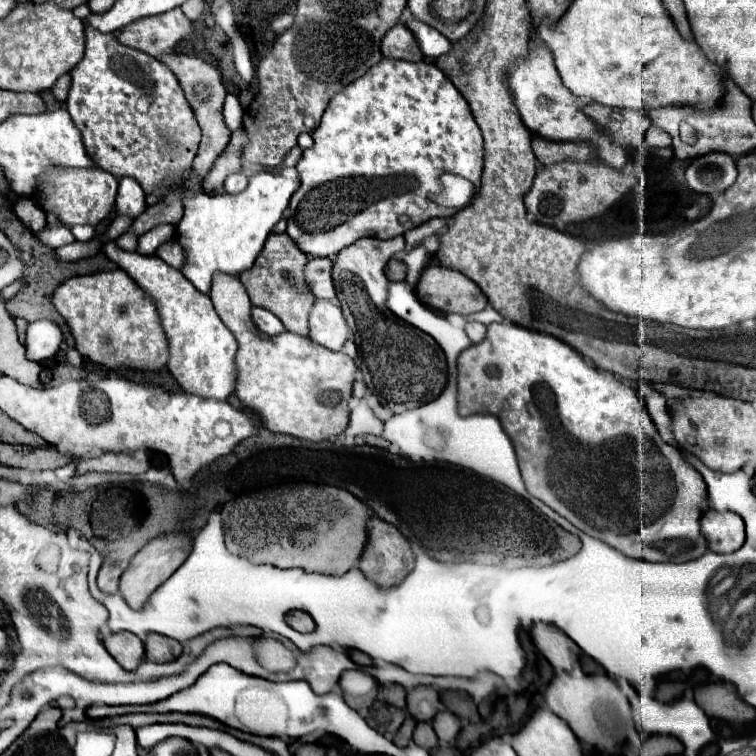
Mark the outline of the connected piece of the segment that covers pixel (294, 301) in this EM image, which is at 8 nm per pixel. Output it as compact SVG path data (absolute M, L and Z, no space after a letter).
M272 232L252 268L242 272L240 276L252 304L268 308L282 320L286 330L300 336L308 336L308 316L314 306L314 294L304 282L304 266L308 264L308 260L310 260L308 254L304 254L286 232L282 234Z

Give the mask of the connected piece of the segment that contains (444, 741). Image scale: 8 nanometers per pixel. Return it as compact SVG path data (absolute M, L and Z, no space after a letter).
M446 710L438 712L438 716L432 720L432 726L434 726L442 746L454 746L456 736L458 736L458 732L462 728L458 716L454 716L452 712L446 712Z

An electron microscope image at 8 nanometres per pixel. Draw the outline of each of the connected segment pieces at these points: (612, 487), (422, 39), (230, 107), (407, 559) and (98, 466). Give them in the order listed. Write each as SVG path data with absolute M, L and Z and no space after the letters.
M492 322L486 326L486 338L478 344L472 344L458 356L458 412L462 416L470 414L494 414L500 422L504 432L510 436L516 454L518 454L518 464L522 472L522 480L526 484L526 490L542 500L546 506L550 506L554 512L564 516L568 522L572 522L578 530L608 542L620 552L626 552L630 558L640 558L640 560L650 560L650 562L690 562L694 558L700 558L706 548L708 540L700 530L700 518L702 518L702 508L708 504L708 490L702 480L702 476L692 468L682 462L682 454L676 446L666 444L654 422L650 420L638 392L626 384L622 384L614 374L602 374L594 366L590 366L574 348L570 348L566 342L560 342L558 338L542 332L534 332L528 328L522 328L518 324L498 324Z
M406 8L402 18L400 18L402 24L406 24L414 34L416 34L416 40L420 44L420 50L424 56L428 58L438 58L442 54L448 54L448 50L452 50L452 42L442 36L438 30L434 30L432 26L426 26L424 22L418 22L412 18L410 10Z
M226 94L226 100L224 100L224 122L226 126L234 132L242 126L242 106L238 102L238 98L234 94Z
M372 518L368 526L368 544L366 552L362 554L358 562L360 570L366 574L368 580L372 580L378 588L392 588L400 584L414 568L414 552L410 548L410 542L400 534L400 530L380 518Z
M100 454L96 458L78 460L76 474L88 472L124 472L124 474L142 474L148 470L148 462L138 458L138 454Z

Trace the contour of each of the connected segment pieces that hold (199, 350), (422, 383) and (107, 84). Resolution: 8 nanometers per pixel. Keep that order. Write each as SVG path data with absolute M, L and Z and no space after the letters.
M112 240L104 244L104 252L110 252L110 260L114 260L120 268L124 268L156 302L158 314L162 318L164 332L170 342L170 360L168 370L182 386L184 392L200 396L200 398L214 398L226 400L236 388L236 350L238 342L234 334L220 322L210 296L194 290L192 282L184 278L184 274L172 266L168 266L158 256L142 256L138 252L120 250Z
M402 236L390 240L362 238L354 242L354 266L342 266L342 282L334 282L348 328L356 336L358 352L370 370L364 372L366 386L378 396L382 406L394 412L406 412L434 400L448 380L446 360L434 338L426 332L418 332L386 308L390 280L384 268L404 246Z
M86 26L84 58L70 70L70 78L70 92L64 106L82 134L86 154L98 168L108 170L116 178L136 178L146 194L168 184L170 178L178 182L182 174L188 174L202 134L178 78L166 64L140 50L120 44L114 34L102 34Z

